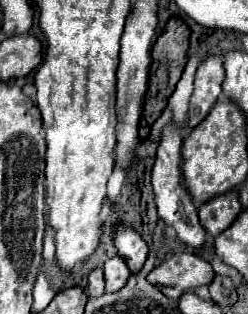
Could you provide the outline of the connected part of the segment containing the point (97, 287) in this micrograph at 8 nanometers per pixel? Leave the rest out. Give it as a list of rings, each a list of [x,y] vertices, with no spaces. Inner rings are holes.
[[[95,268],[91,270],[89,274],[89,284],[87,284],[87,294],[89,296],[101,296],[105,290],[103,290],[105,282],[103,282],[103,270],[101,268]]]

